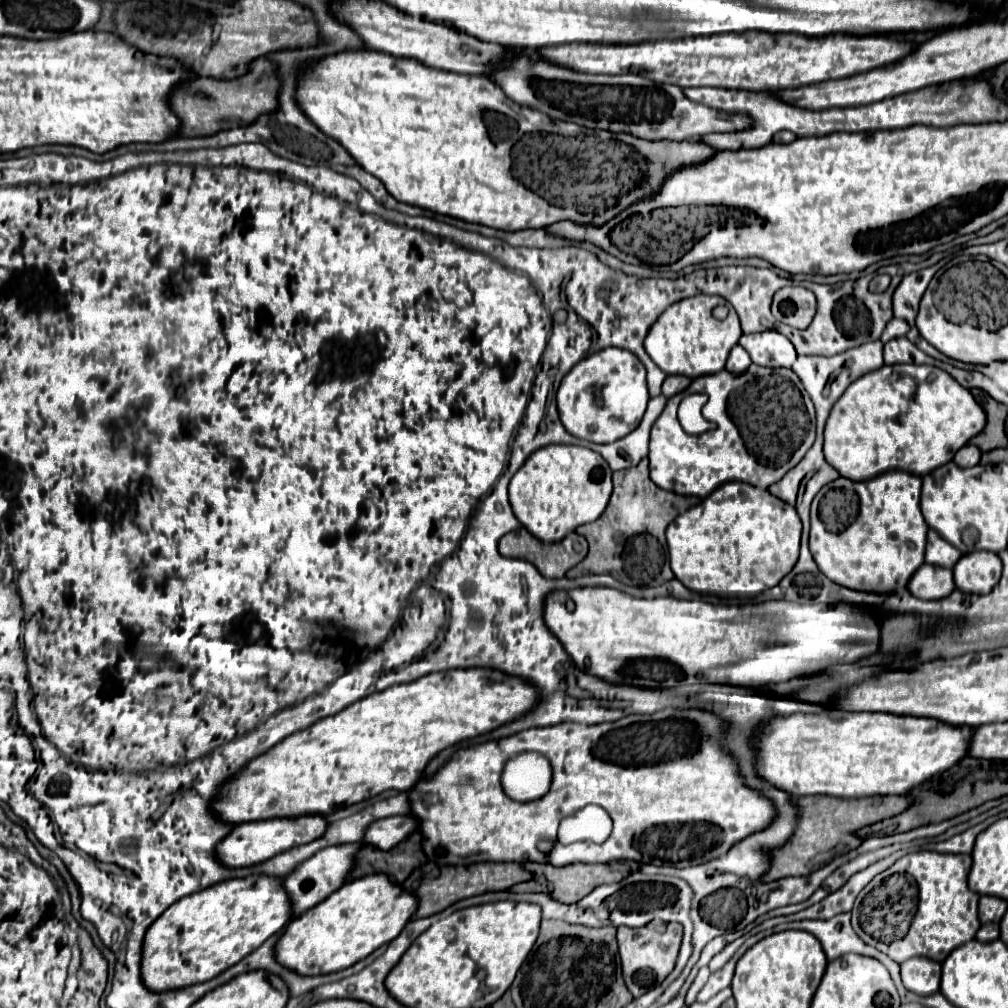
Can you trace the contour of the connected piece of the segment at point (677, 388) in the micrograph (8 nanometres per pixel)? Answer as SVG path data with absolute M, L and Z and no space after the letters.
M667 376L663 382L663 396L671 398L675 394L681 394L683 390L687 390L689 384L691 384L691 378L687 376Z

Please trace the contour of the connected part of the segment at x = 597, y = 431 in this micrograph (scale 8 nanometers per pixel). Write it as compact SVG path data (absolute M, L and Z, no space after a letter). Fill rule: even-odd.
M605 348L587 360L581 360L561 382L557 390L559 418L567 432L595 444L609 444L631 434L647 408L649 392L645 382L645 366L629 350ZM595 392L599 392L599 400Z

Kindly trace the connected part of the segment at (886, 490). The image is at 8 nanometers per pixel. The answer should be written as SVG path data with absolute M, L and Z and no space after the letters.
M891 470L891 472L885 472L877 478L871 478L871 480L865 480L865 482L851 482L851 486L855 488L855 494L859 498L859 510L857 510L857 516L853 522L849 522L849 526L845 528L827 528L825 520L821 520L817 516L817 512L813 512L815 516L811 516L811 536L809 536L809 548L811 548L811 554L813 554L813 560L817 562L819 570L829 578L833 580L835 584L839 586L845 586L845 588L853 588L853 590L865 590L865 592L895 592L895 590L901 590L907 586L909 578L913 576L913 572L923 564L923 552L925 552L925 546L927 543L927 522L923 520L923 514L921 514L921 508L919 508L919 496L921 496L921 478L911 474L911 472L901 472L901 470Z

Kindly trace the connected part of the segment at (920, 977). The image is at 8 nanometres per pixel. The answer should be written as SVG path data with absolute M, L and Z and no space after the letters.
M909 958L901 964L901 978L905 988L915 994L933 994L939 990L941 964L929 958Z

